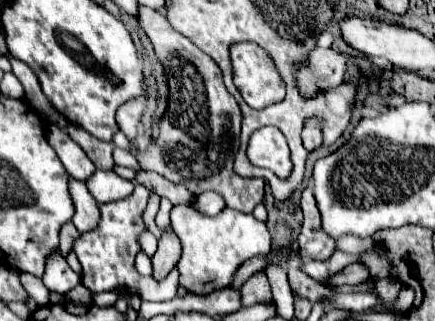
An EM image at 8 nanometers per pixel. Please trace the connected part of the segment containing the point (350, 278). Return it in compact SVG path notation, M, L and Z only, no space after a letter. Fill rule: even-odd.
M354 262L354 264L342 268L342 270L340 270L338 274L334 274L332 278L328 278L328 280L326 280L326 286L330 286L330 288L344 286L344 284L352 284L352 286L354 286L354 284L364 282L368 276L370 276L368 268L366 268L364 264L360 264L360 262Z

